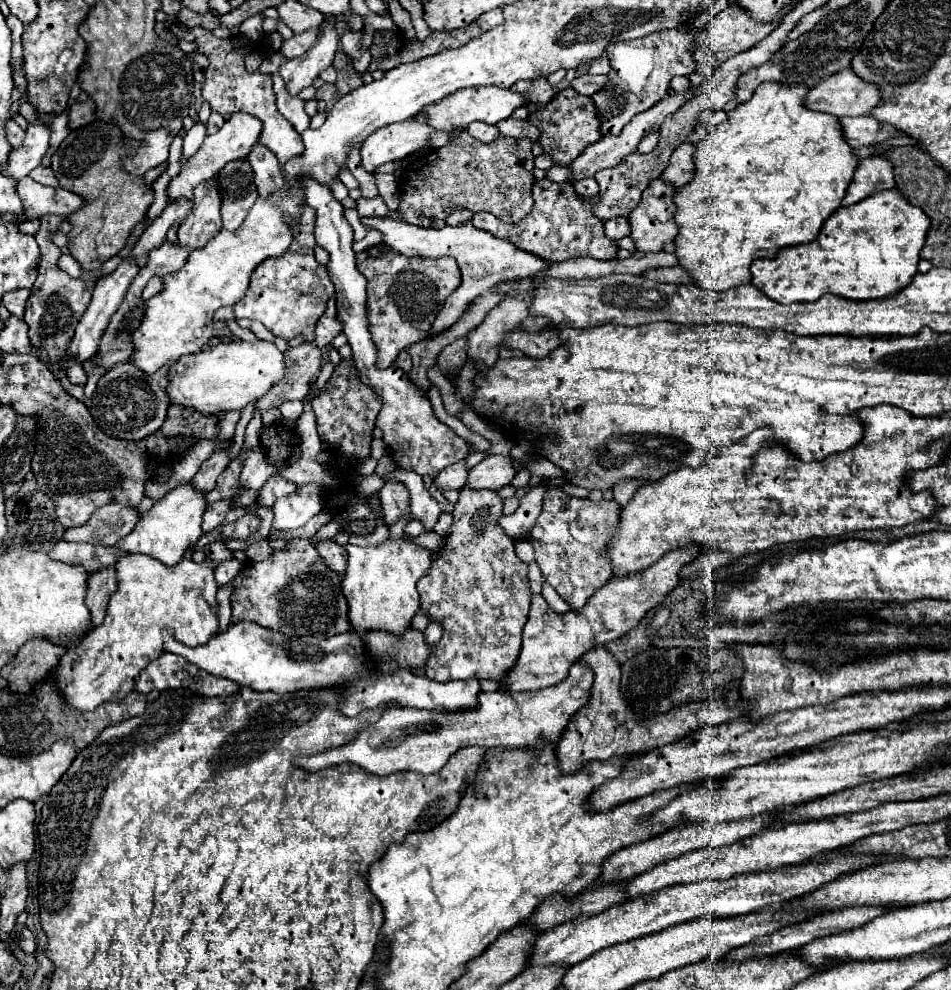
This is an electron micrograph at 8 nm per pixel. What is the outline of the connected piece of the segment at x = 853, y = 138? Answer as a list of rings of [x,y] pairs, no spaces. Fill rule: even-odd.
[[[864,115],[864,117],[840,117],[838,123],[842,127],[844,139],[854,149],[856,147],[864,147],[864,145],[872,145],[872,143],[880,143],[880,141],[886,141],[890,137],[902,135],[900,131],[890,129],[888,125],[880,125],[870,115]]]

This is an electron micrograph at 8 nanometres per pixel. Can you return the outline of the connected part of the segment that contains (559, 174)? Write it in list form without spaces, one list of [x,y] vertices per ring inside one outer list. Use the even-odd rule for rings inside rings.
[[[562,165],[562,167],[550,167],[548,173],[546,173],[546,179],[550,181],[556,181],[556,183],[562,183],[562,181],[568,181],[570,177],[570,171],[568,171],[568,165]]]

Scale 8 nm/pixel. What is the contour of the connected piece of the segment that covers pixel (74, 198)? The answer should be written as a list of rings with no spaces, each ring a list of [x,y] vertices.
[[[30,177],[18,181],[16,193],[24,203],[24,219],[42,219],[44,215],[68,217],[84,205],[84,199],[76,193],[60,187],[40,185]]]

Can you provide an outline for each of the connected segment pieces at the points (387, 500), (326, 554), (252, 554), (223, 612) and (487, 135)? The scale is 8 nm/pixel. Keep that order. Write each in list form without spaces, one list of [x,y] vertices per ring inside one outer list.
[[[388,481],[380,493],[378,493],[380,501],[382,501],[382,521],[392,527],[396,521],[400,521],[400,517],[410,512],[410,495],[406,487],[398,481]]]
[[[320,541],[316,545],[320,557],[324,559],[324,563],[338,575],[344,575],[346,571],[346,565],[348,565],[348,553],[346,553],[346,547],[342,545],[336,545],[334,541]]]
[[[263,539],[247,546],[245,552],[249,560],[253,562],[263,561],[272,555],[272,548],[266,540]]]
[[[230,583],[220,587],[218,591],[218,631],[216,633],[222,633],[230,627],[230,593],[232,593]]]
[[[474,121],[472,125],[468,125],[468,133],[472,137],[476,137],[478,141],[484,141],[484,143],[492,143],[500,135],[496,125],[488,125],[488,123],[482,123],[482,121]]]

